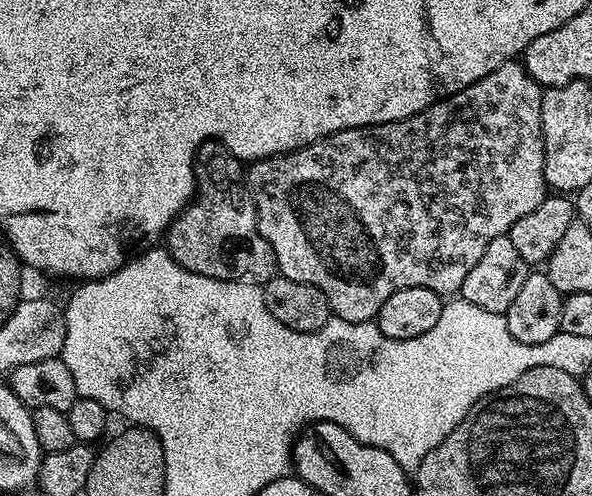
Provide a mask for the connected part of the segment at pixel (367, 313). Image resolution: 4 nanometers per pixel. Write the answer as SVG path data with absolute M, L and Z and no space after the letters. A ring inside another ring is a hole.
M511 61L500 65L500 69L492 69L488 77L480 77L480 81L468 85L468 89L440 99L428 109L407 119L371 127L344 129L325 135L323 139L317 139L307 147L289 151L287 155L253 160L247 166L250 167L247 171L245 168L244 186L254 202L260 233L264 241L272 245L277 274L292 281L304 281L308 285L318 287L324 293L331 312L337 318L353 323L371 322L377 316L380 305L384 305L384 301L388 301L388 297L392 297L392 293L400 289L432 289L443 297L461 292L464 277L468 277L468 272L476 266L476 261L480 261L484 249L488 249L488 245L492 245L496 237L509 235L512 225L516 225L520 217L532 213L532 209L536 209L536 205L540 205L540 201L548 197L544 177L544 137L540 121L542 93L543 88L527 73L525 66L521 62Z

